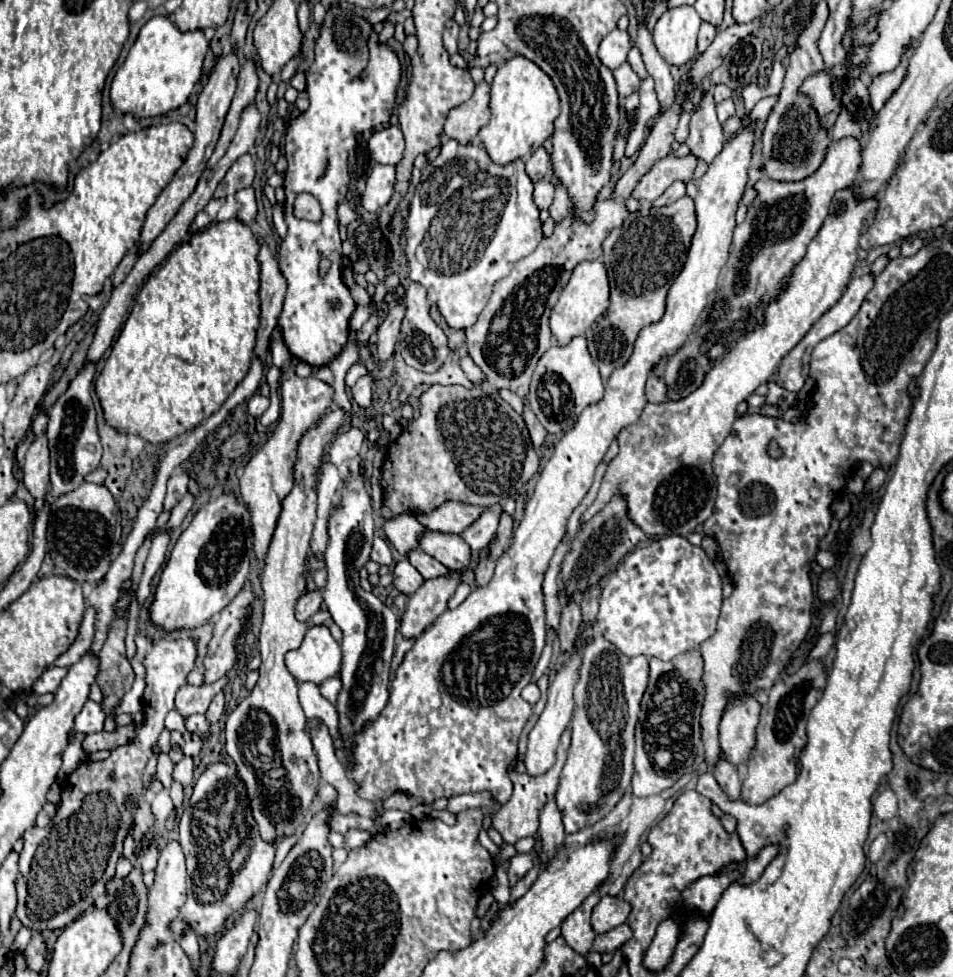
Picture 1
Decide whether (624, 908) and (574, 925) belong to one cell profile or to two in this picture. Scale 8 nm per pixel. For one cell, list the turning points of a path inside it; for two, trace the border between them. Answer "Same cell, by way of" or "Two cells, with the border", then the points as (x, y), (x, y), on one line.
Two cells, with the border (596, 934), (595, 930), (593, 930), (593, 927), (591, 926), (591, 914), (593, 908), (599, 903), (600, 895), (602, 893)

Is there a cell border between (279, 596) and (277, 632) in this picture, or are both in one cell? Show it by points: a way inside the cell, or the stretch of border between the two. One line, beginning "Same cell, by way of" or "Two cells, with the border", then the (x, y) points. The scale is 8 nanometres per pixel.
Same cell, by way of (273, 614)

